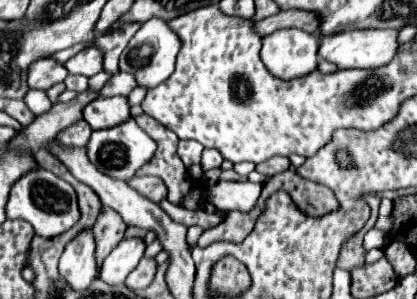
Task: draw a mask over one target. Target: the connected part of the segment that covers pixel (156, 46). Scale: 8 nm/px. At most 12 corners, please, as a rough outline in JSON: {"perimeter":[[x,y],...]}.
{"perimeter":[[152,17],[120,55],[120,71],[152,89],[174,73],[180,37]]}

